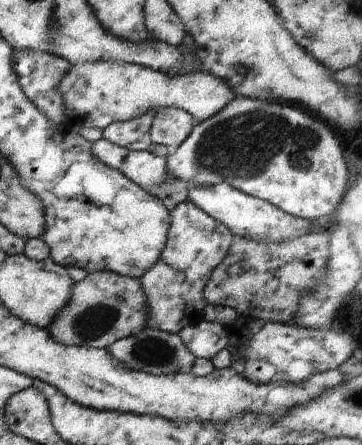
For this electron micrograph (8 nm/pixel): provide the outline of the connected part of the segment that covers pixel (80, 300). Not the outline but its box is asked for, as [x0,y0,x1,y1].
[48,271,148,348]

